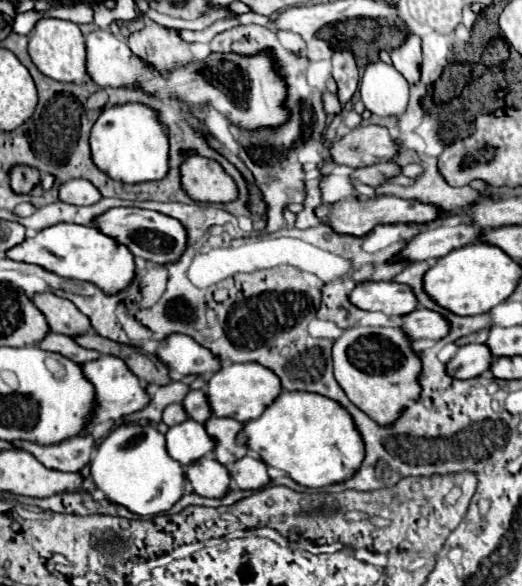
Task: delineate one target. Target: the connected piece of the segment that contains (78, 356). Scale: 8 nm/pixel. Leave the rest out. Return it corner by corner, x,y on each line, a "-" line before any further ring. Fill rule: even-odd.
48,333
40,343
38,343
40,349
44,351
52,351
52,353
60,353
64,357
68,357
70,361
74,363
88,363
88,361
96,361
100,357
98,351
90,351
90,349
84,349
80,347
78,343
74,343
72,337
66,337
66,335
60,335
60,333

